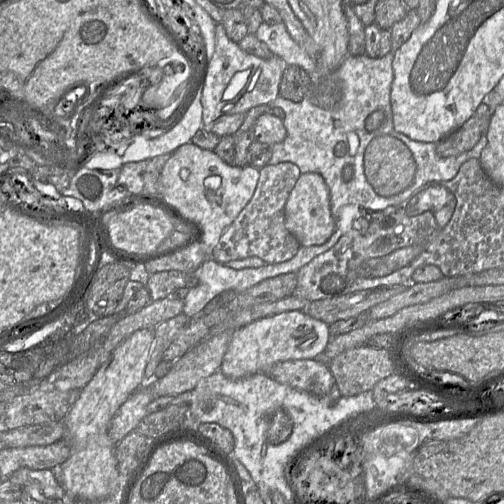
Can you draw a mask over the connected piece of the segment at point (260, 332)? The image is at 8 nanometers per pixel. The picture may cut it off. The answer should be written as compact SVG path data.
M286 311L264 317L233 332L221 371L227 377L238 379L263 373L278 362L315 359L326 349L330 339L329 324L311 317L304 311Z

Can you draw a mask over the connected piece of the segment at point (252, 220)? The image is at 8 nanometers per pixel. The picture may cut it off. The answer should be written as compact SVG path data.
M290 162L267 164L259 169L260 176L253 197L222 234L211 257L220 264L248 257L258 257L268 264L290 260L300 248L300 243L287 229L285 204L301 176L299 167Z

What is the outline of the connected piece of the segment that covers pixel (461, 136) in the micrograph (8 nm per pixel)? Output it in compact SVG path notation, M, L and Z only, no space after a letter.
M481 103L459 129L437 143L437 153L441 157L451 157L471 150L480 138L486 135L492 114L491 109Z

